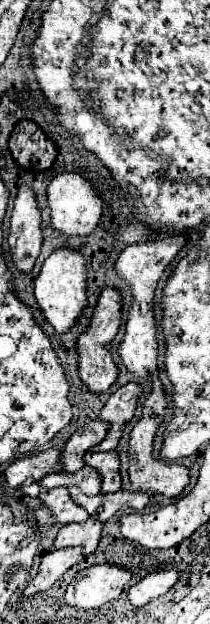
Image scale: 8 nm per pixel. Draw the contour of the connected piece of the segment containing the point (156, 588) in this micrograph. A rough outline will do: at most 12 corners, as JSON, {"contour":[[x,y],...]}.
{"contour":[[176,569],[148,573],[130,587],[136,607],[164,595],[178,579]]}

